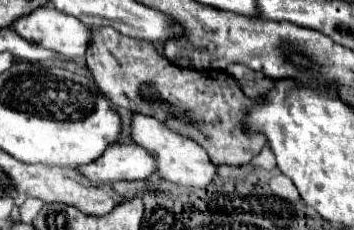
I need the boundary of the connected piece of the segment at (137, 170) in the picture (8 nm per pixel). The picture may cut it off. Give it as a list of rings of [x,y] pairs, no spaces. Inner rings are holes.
[[[115,142],[115,144],[109,144],[109,148],[105,148],[105,152],[97,160],[93,160],[89,164],[81,164],[75,170],[93,184],[95,182],[117,182],[117,180],[145,180],[145,178],[153,176],[155,158],[137,144]]]

